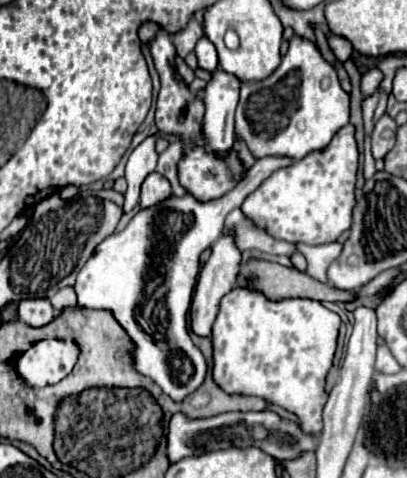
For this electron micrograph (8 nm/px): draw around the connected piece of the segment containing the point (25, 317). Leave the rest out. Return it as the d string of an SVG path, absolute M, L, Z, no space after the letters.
M24 299L18 305L18 319L30 327L44 327L54 319L54 307L48 299Z

